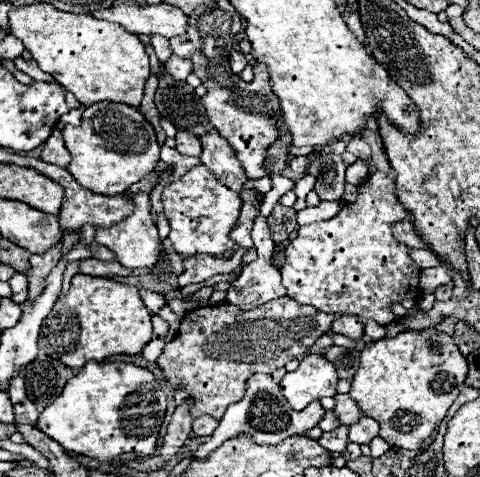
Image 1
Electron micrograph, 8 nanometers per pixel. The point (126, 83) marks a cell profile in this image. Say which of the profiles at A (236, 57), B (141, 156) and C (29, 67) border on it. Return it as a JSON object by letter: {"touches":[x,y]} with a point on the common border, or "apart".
{"A":"apart","B":{"touches":[115,102]},"C":{"touches":[42,69]}}

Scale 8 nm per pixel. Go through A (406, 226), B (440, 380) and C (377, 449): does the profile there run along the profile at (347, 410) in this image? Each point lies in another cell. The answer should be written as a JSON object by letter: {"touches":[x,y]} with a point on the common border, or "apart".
{"A":"apart","B":{"touches":[356,403]},"C":"apart"}

